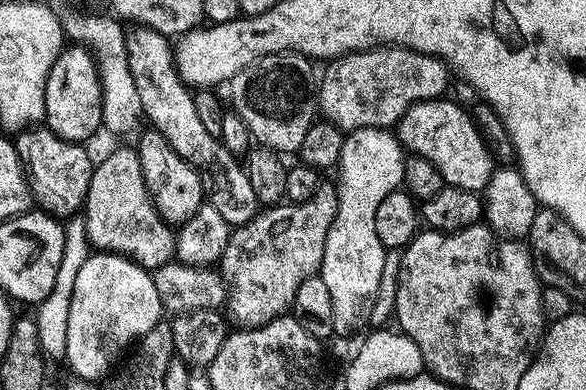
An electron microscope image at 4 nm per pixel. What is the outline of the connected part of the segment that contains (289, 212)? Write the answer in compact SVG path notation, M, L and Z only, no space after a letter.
M323 184L309 202L260 209L245 225L232 229L217 266L225 283L225 310L236 327L264 326L294 307L301 280L322 271L325 240L336 216L337 189Z

